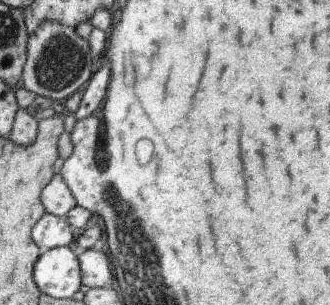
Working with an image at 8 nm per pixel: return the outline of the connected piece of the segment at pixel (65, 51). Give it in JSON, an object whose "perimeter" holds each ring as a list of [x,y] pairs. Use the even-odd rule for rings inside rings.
{"perimeter":[[[46,21],[40,23],[40,28],[32,36],[28,36],[27,43],[20,81],[28,92],[59,106],[89,81],[92,55],[89,53],[87,41],[79,39],[75,29]]]}

